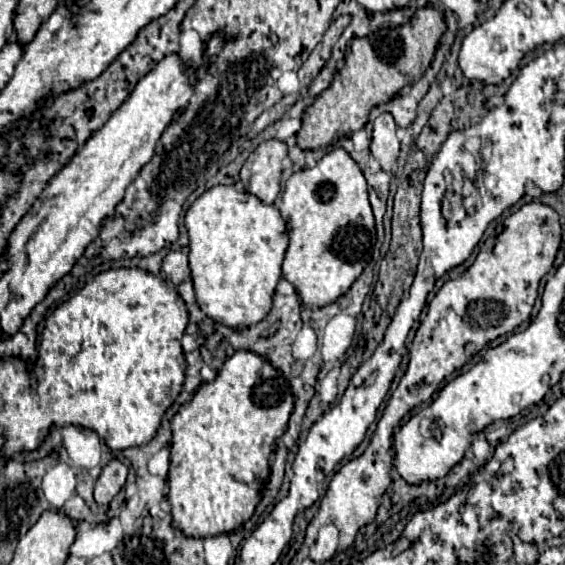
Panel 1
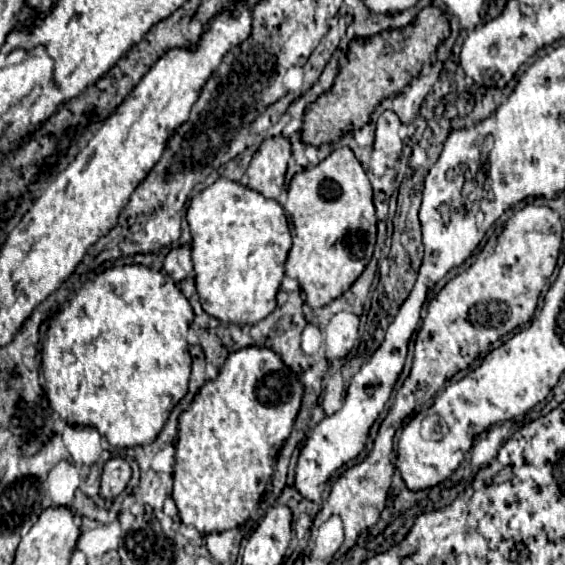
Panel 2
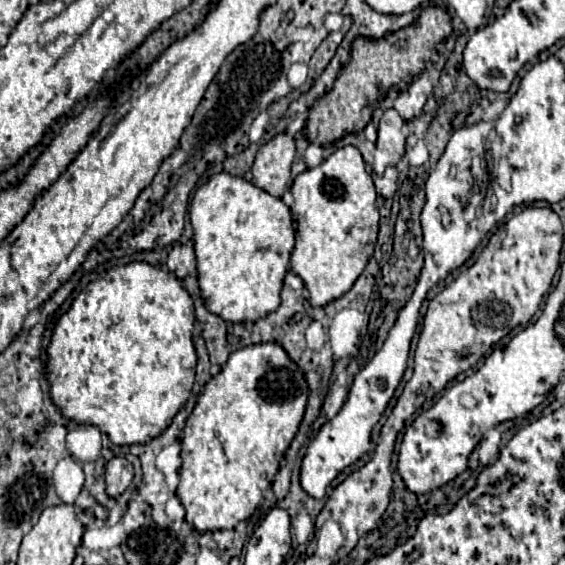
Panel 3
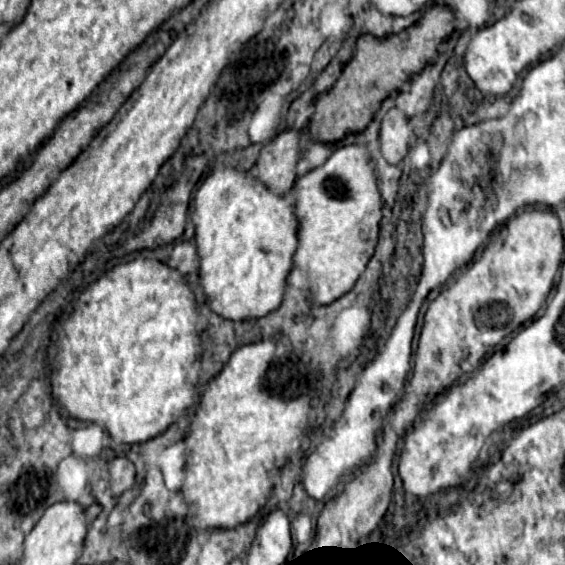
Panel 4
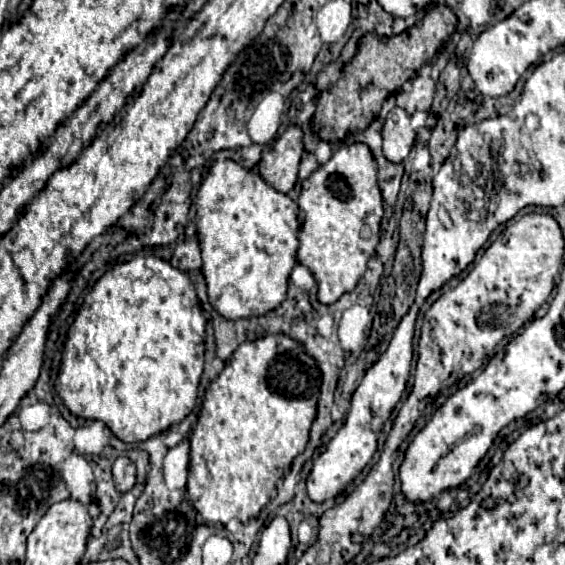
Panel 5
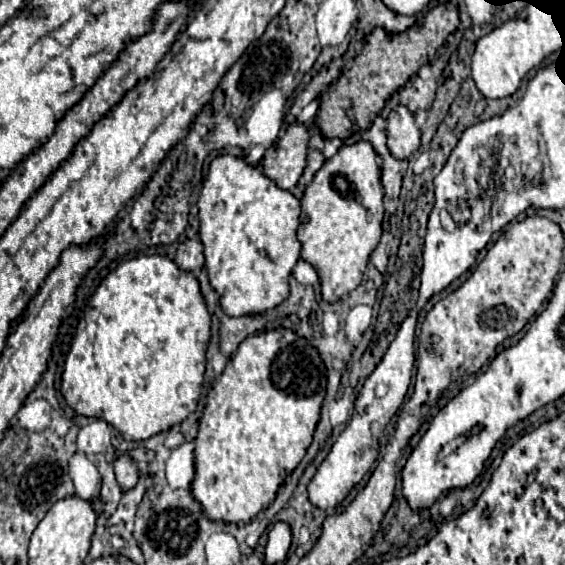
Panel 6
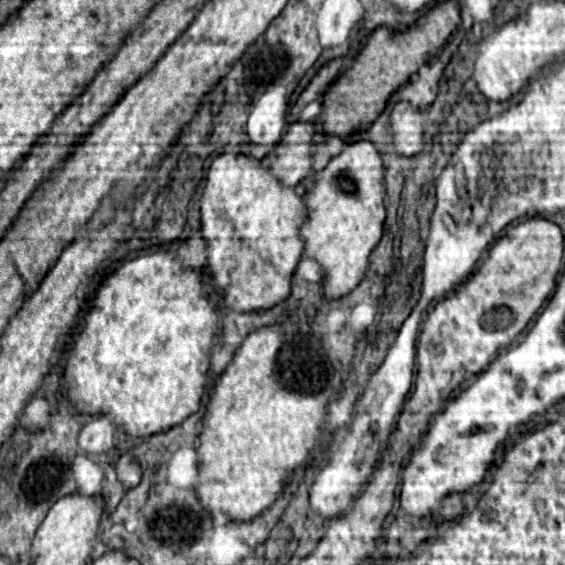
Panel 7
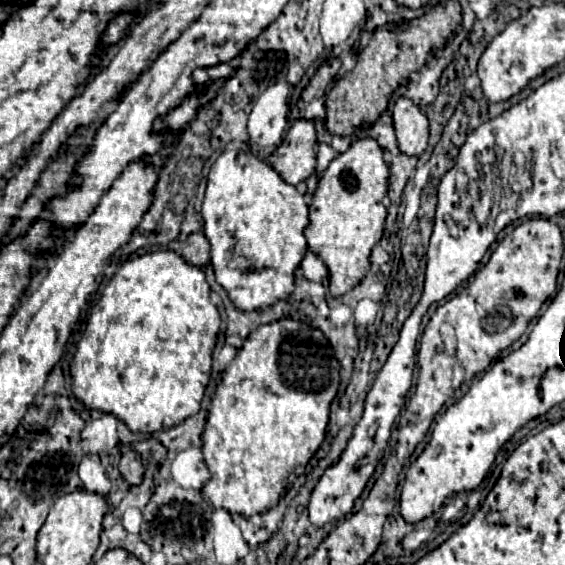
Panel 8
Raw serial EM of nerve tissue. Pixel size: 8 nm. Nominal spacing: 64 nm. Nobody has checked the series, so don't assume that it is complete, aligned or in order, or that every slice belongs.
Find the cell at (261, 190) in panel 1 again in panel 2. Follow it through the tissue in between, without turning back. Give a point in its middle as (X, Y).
(266, 175)

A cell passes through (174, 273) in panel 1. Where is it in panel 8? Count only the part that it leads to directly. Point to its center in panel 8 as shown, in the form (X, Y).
(196, 250)

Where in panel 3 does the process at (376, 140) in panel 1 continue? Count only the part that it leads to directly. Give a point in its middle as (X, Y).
(390, 138)

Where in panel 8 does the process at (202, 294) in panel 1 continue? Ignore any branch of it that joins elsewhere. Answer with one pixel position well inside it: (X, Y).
(249, 212)

